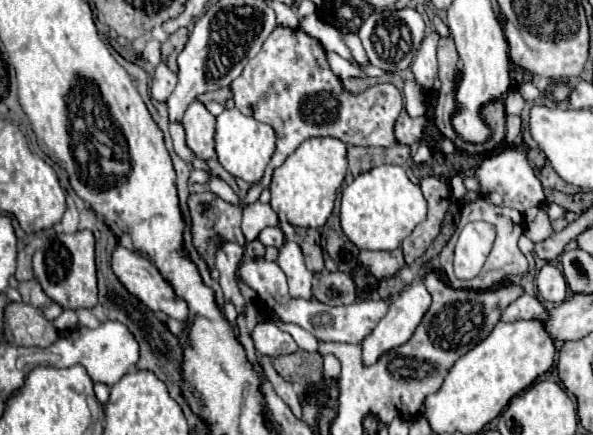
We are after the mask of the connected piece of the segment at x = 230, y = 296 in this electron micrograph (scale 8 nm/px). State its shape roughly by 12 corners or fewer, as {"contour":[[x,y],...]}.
{"contour":[[224,244],[216,268],[224,298],[238,314],[246,312],[246,300],[236,282],[236,270],[244,248]]}

